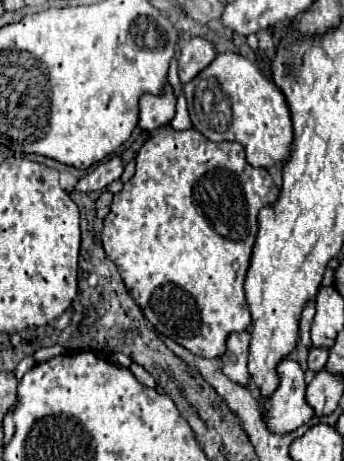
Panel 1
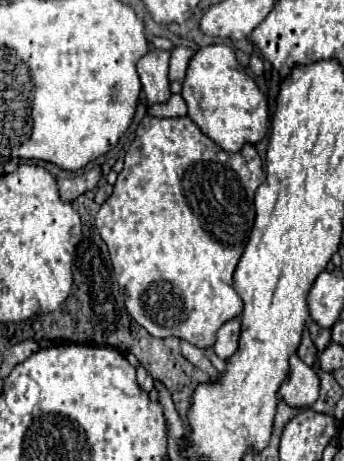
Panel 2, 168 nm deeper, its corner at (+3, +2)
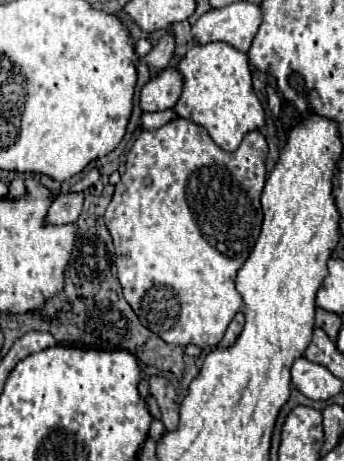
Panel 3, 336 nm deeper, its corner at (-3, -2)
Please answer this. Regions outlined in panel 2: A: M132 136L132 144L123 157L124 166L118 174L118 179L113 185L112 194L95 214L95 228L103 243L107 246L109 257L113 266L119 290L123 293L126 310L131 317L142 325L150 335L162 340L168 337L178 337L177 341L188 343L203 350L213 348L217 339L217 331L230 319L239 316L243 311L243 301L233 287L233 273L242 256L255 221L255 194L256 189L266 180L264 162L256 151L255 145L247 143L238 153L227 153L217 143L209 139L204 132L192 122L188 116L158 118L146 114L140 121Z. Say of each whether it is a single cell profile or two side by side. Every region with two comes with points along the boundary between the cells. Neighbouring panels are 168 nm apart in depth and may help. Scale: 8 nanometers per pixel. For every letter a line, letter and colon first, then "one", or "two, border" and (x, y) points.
A: one

